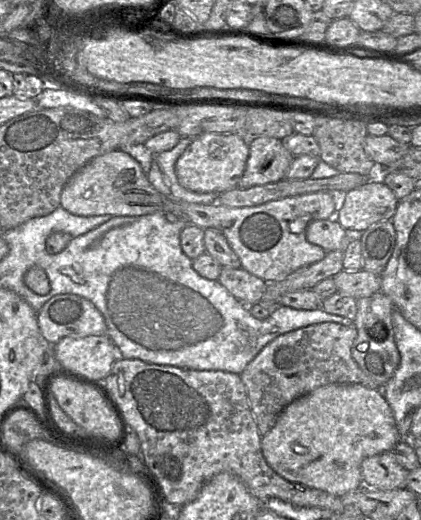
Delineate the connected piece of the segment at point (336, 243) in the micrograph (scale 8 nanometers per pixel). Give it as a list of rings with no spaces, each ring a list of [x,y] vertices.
[[[314,220],[306,227],[306,238],[311,244],[320,246],[326,252],[344,250],[350,234],[336,220]]]

